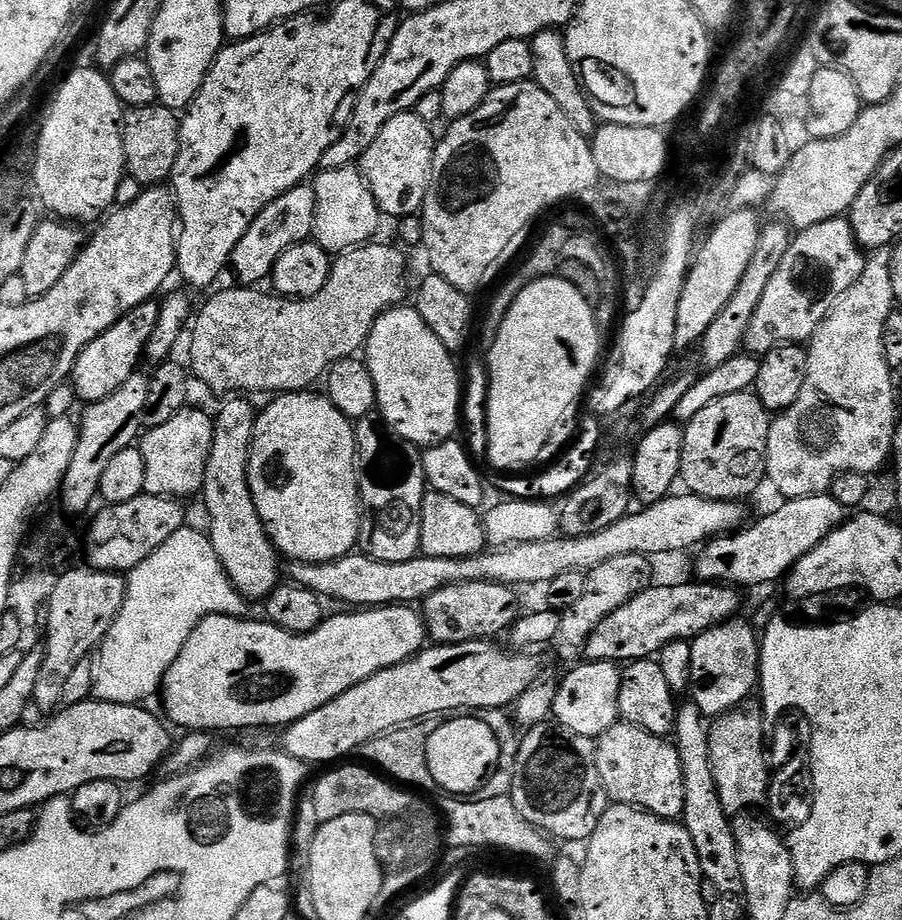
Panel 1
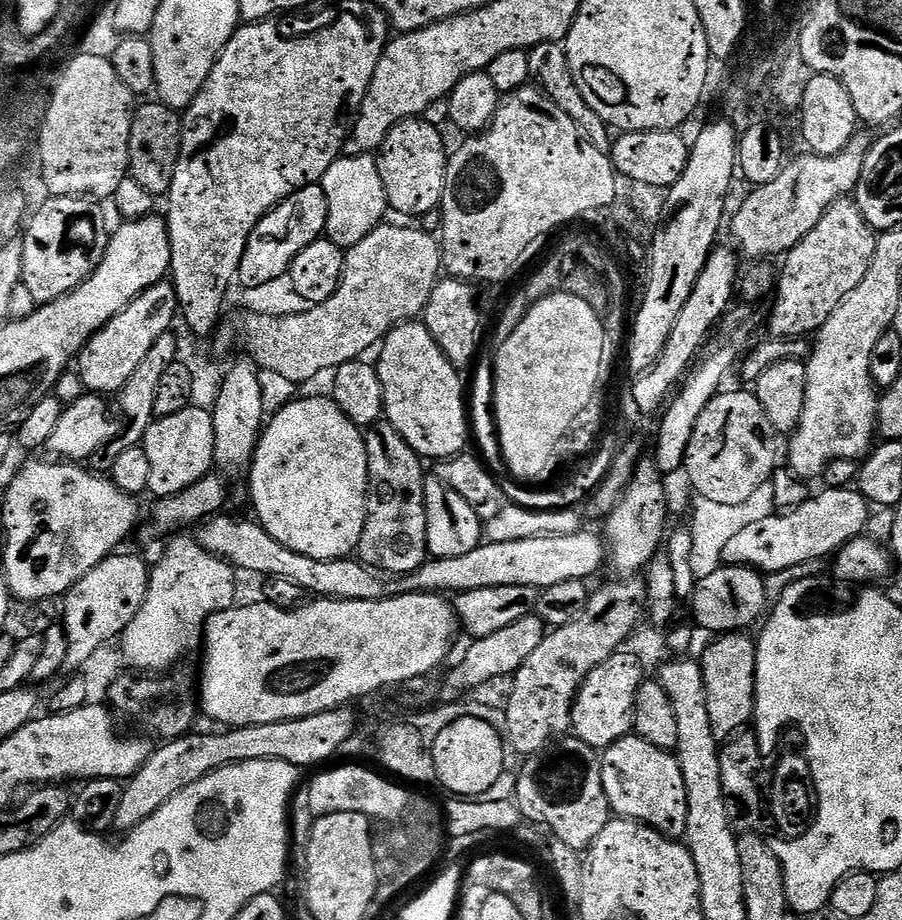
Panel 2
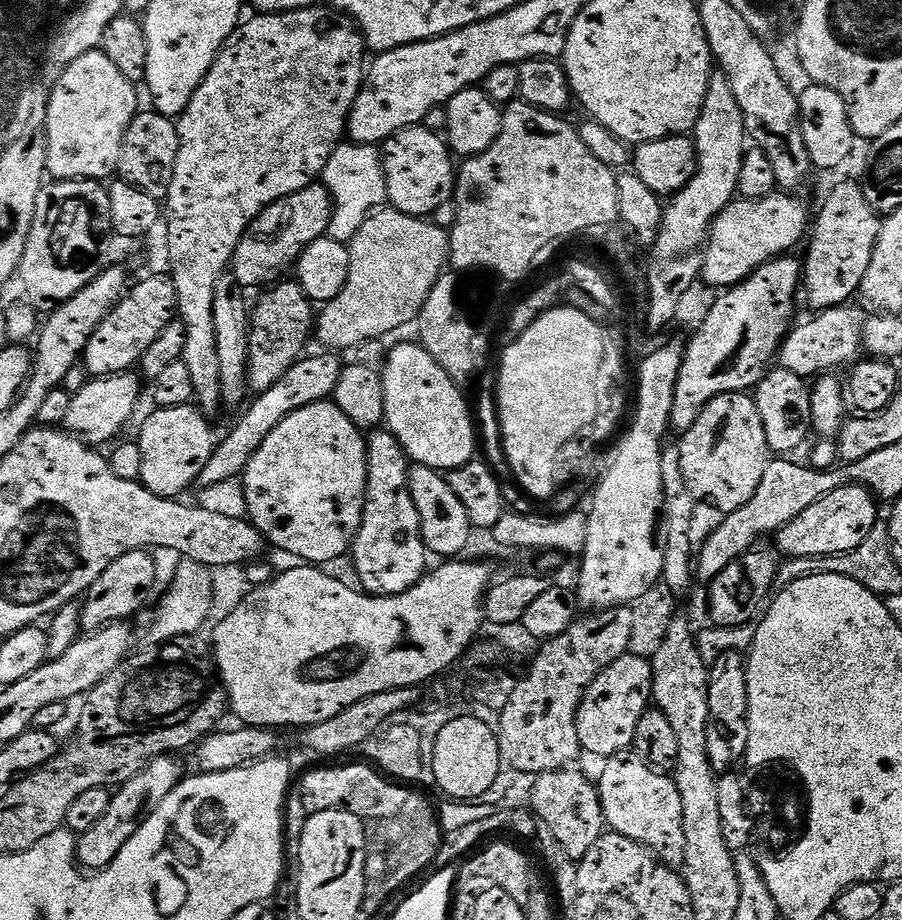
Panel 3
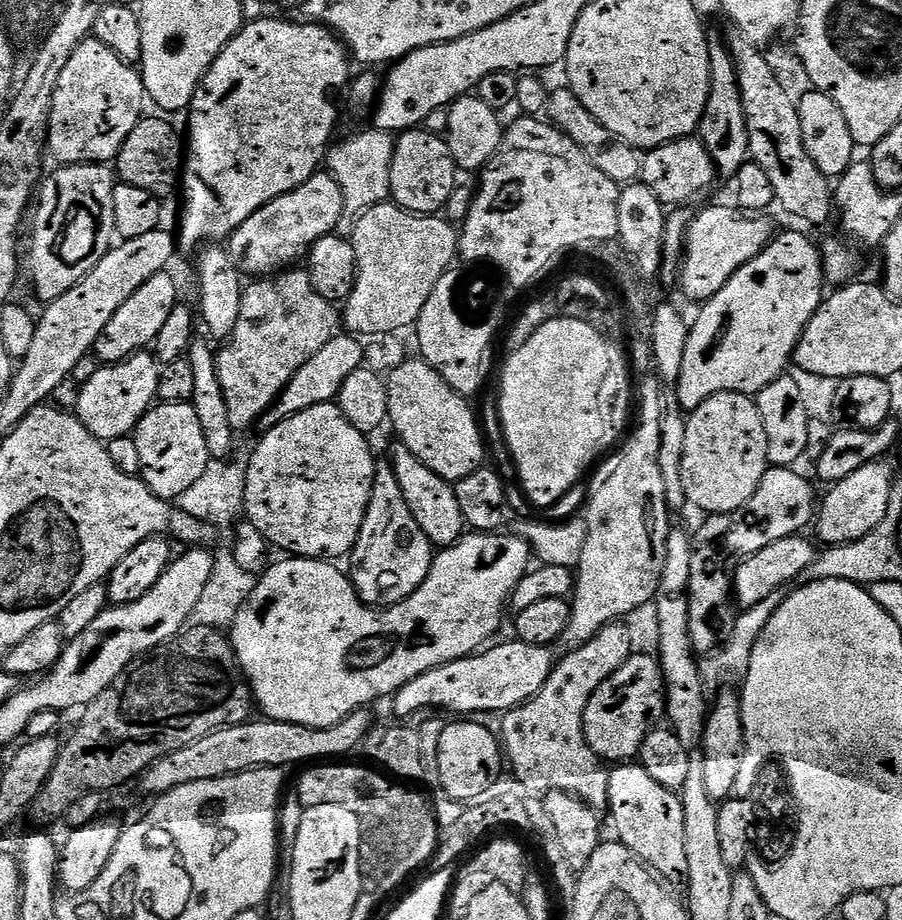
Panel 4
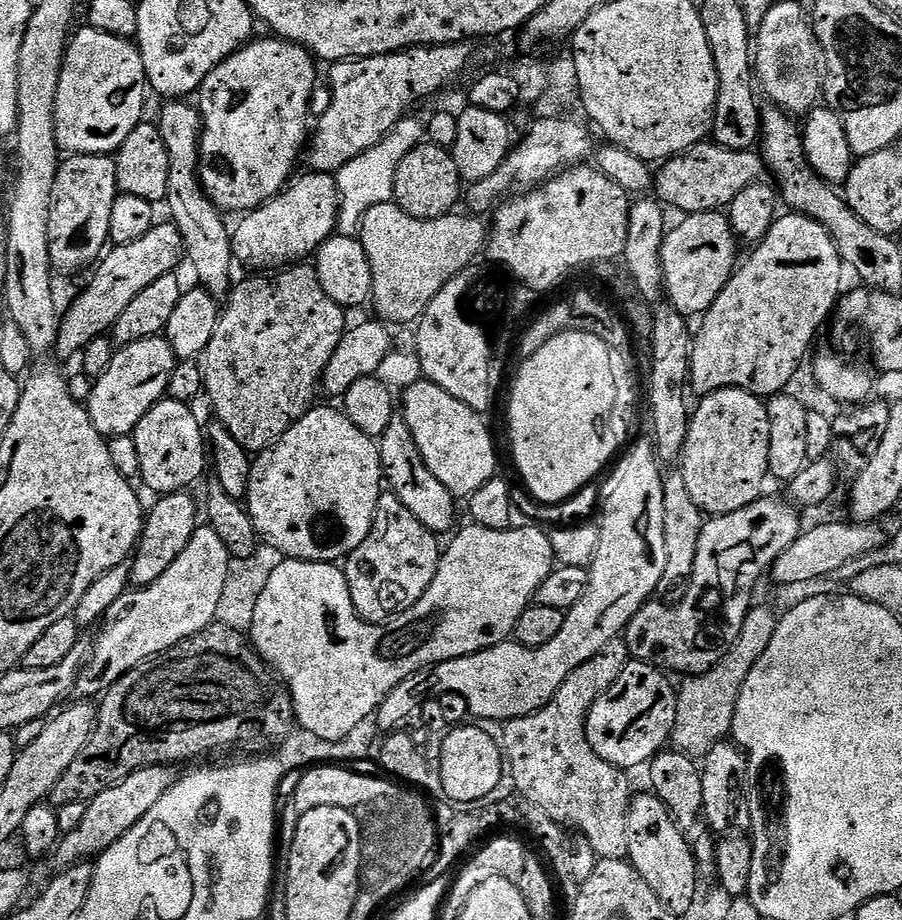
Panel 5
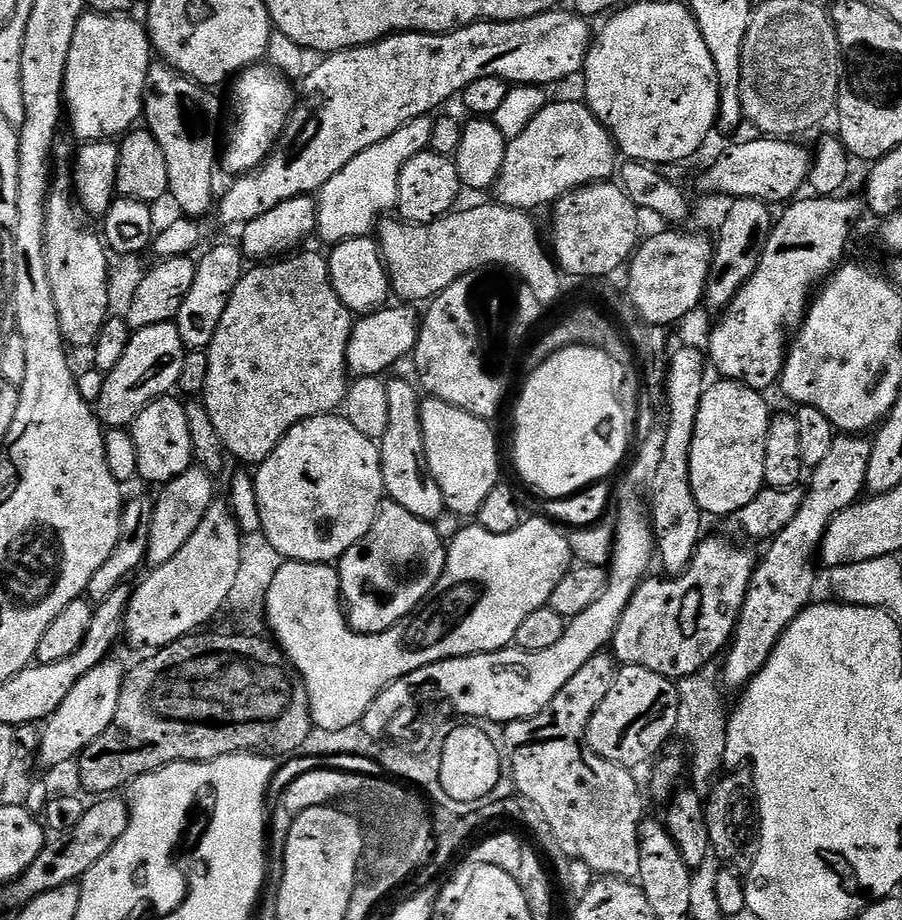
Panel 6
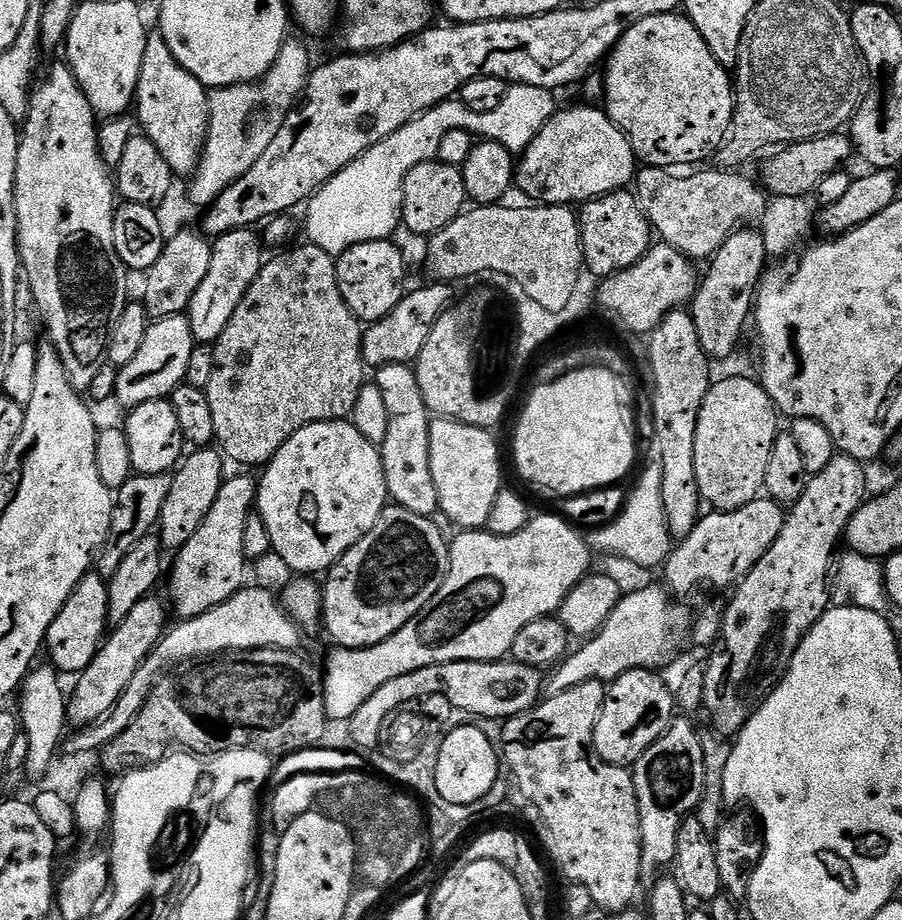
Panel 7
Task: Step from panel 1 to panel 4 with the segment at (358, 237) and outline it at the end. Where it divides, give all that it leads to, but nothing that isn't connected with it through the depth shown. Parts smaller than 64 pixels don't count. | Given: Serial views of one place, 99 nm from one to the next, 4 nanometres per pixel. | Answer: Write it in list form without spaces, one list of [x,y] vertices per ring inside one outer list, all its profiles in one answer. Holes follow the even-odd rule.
[[[372,126],[369,127],[369,132],[360,132],[338,144],[328,153],[326,168],[336,179],[338,186],[342,186],[345,217],[358,218],[375,204],[383,204],[391,197],[390,162],[394,158],[396,136]]]

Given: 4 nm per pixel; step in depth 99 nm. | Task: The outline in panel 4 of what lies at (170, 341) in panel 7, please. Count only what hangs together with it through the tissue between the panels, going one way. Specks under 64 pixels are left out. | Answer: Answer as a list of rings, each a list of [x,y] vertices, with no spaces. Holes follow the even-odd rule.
[[[148,350],[135,352],[130,359],[117,364],[101,366],[98,374],[90,378],[90,382],[80,386],[75,415],[80,417],[90,434],[102,441],[132,436],[142,417],[157,403],[156,391],[160,381],[160,369],[161,365],[155,355]]]

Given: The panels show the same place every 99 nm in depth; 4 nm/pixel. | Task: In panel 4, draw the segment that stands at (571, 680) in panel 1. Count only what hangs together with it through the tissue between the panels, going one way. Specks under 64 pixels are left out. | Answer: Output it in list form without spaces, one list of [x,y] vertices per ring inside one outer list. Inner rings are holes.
[[[633,654],[617,672],[610,674],[610,678],[606,678],[606,682],[602,682],[602,686],[598,686],[598,690],[594,690],[594,694],[584,711],[584,733],[589,746],[596,751],[596,755],[601,760],[605,762],[628,762],[639,757],[640,747],[646,738],[646,734],[653,726],[659,725],[665,716],[664,679],[660,674],[659,659],[655,655],[640,656],[640,654]]]

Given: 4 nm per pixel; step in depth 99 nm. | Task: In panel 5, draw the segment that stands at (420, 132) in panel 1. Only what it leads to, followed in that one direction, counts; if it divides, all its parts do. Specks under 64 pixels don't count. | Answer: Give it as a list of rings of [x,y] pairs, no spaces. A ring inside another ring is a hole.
[[[425,142],[410,149],[406,158],[402,158],[402,166],[398,166],[398,174],[394,178],[394,202],[406,214],[433,220],[449,215],[459,200],[461,203],[462,181],[449,149]]]

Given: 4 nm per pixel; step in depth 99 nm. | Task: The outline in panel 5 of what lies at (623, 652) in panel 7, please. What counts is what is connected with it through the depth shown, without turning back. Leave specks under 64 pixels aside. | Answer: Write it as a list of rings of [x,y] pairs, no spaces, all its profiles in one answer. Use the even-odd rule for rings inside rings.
[[[764,494],[759,500],[750,502],[750,506],[734,510],[734,514],[705,519],[704,529],[698,538],[698,558],[694,558],[692,579],[688,581],[679,599],[673,603],[677,604],[673,608],[668,602],[644,604],[624,629],[622,639],[628,646],[629,657],[632,660],[641,660],[644,664],[653,664],[655,668],[667,670],[669,673],[682,672],[685,677],[701,675],[714,667],[738,638],[746,616],[754,605],[751,596],[760,575],[763,572],[765,575],[778,554],[782,554],[782,550],[789,548],[800,537],[802,525],[799,515],[801,513],[796,505],[787,499],[779,500],[776,496]]]

